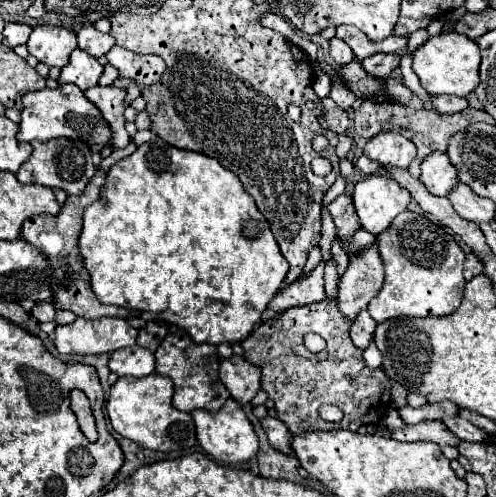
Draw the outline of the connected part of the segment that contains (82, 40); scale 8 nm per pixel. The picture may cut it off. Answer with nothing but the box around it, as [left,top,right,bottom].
[77,23,115,57]

